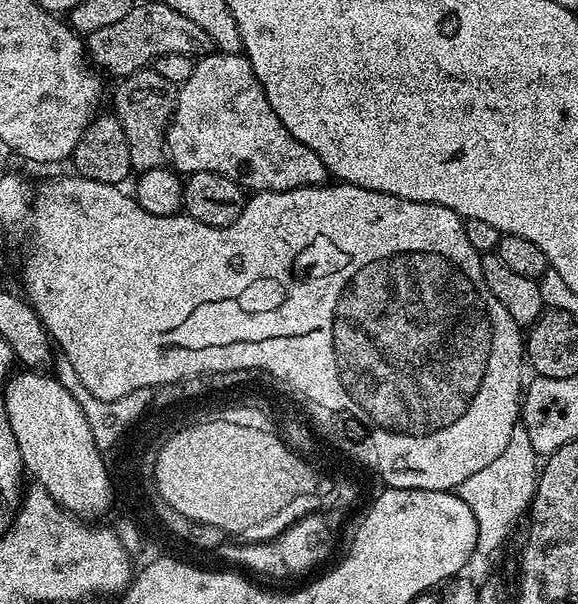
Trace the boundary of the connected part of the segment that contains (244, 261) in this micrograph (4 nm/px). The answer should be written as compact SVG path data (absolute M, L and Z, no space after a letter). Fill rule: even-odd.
M68 173L68 175L61 176L60 179L51 179L48 183L41 184L39 191L37 187L33 195L33 214L30 216L30 219L32 218L31 252L28 253L27 260L23 263L22 294L37 313L39 320L43 322L43 327L50 335L52 344L58 350L59 347L63 350L60 351L62 358L67 359L69 365L73 365L73 373L77 373L77 377L81 377L81 385L85 385L85 389L89 389L89 393L93 393L93 397L101 397L101 401L113 401L117 397L125 397L137 389L145 389L146 387L158 389L162 383L170 385L173 382L183 380L186 374L192 372L205 374L207 371L225 371L232 369L232 367L263 369L266 372L273 373L280 384L287 381L295 383L296 389L307 391L307 395L311 395L311 399L319 399L319 403L327 403L327 407L351 407L350 412L354 412L355 415L363 415L363 419L371 420L371 427L375 427L375 439L379 439L379 451L383 451L383 455L379 455L379 459L383 459L383 473L379 479L388 488L455 491L461 485L461 481L465 481L465 477L473 477L473 473L485 469L485 465L490 465L505 450L505 444L509 442L513 429L521 419L521 392L525 387L525 378L523 379L523 367L525 371L525 335L519 324L513 321L509 309L505 309L505 305L501 305L501 301L497 301L497 297L493 297L493 293L485 281L485 273L481 273L481 252L469 243L469 237L466 236L464 227L465 220L456 211L445 205L405 201L401 197L393 197L389 193L377 193L376 191L335 181L330 185L298 187L288 191L260 191L252 194L244 202L241 217L237 217L237 221L233 221L227 227L210 227L209 225L201 225L201 221L197 221L185 213L170 215L169 217L157 217L153 213L145 213L145 209L141 209L141 205L137 205L134 194L127 192L126 195L123 190L122 186L114 183L93 181L83 175L74 173ZM338 311L339 355L335 352L335 314Z

